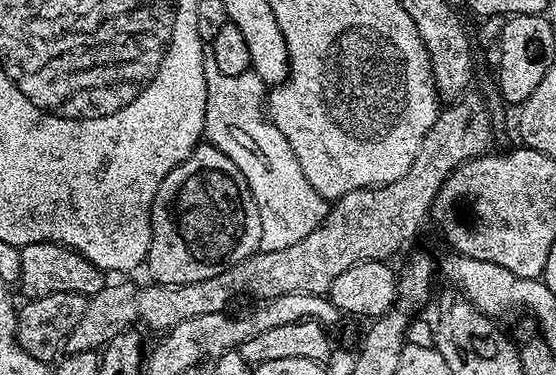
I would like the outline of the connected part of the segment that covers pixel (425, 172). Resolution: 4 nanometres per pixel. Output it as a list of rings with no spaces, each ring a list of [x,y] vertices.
[[[466,92],[457,101],[446,105],[438,113],[435,124],[423,136],[423,144],[419,144],[419,152],[415,164],[407,168],[399,180],[395,180],[386,186],[373,186],[369,190],[356,190],[347,192],[344,196],[336,199],[329,207],[329,213],[325,215],[319,228],[299,244],[291,244],[291,248],[279,248],[278,250],[261,250],[250,258],[245,258],[239,264],[235,264],[230,270],[221,270],[219,276],[211,276],[211,280],[199,280],[195,284],[183,284],[182,286],[136,286],[133,282],[117,282],[106,284],[98,294],[88,299],[83,316],[79,324],[70,332],[63,346],[70,354],[75,352],[87,352],[88,350],[100,351],[108,346],[110,340],[119,336],[124,330],[136,327],[136,322],[142,322],[153,330],[168,332],[175,324],[183,320],[191,320],[191,316],[207,316],[207,312],[219,312],[228,307],[232,298],[240,294],[257,294],[258,299],[264,300],[275,296],[287,296],[287,292],[303,292],[304,294],[328,295],[331,284],[335,284],[335,276],[347,272],[360,262],[375,262],[378,260],[392,259],[392,254],[397,254],[417,233],[421,230],[425,218],[430,217],[433,202],[441,190],[441,185],[465,162],[473,158],[480,158],[490,149],[489,144],[493,140],[493,122],[489,116],[489,110],[485,102],[474,92]]]

